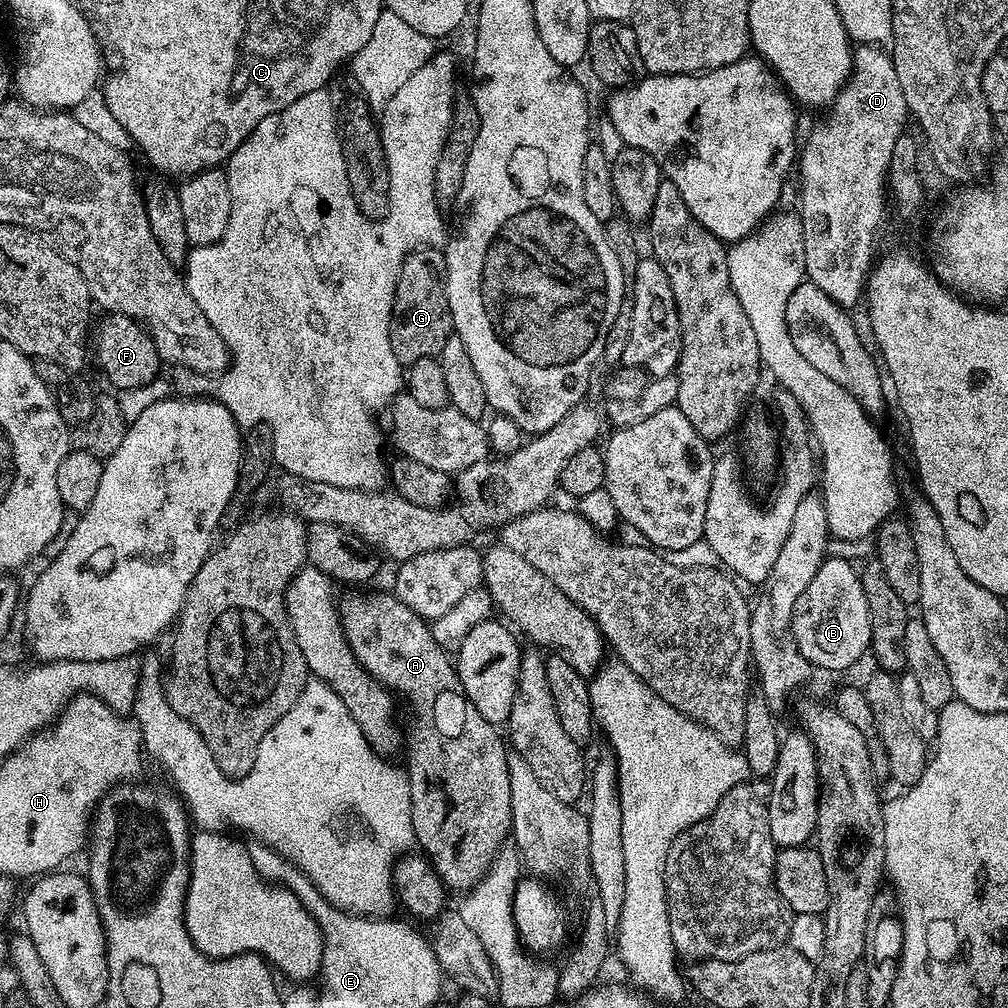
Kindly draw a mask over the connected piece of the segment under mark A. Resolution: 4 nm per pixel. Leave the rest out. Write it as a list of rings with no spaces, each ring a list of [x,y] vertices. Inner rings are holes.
[[[356,590],[353,596],[348,596],[339,601],[340,621],[344,627],[346,638],[350,642],[350,650],[354,650],[354,658],[369,672],[382,687],[395,694],[401,701],[408,703],[408,708],[412,711],[412,725],[406,728],[406,752],[408,748],[408,764],[406,771],[408,774],[408,785],[410,786],[410,802],[412,803],[412,825],[416,834],[416,844],[422,849],[423,855],[432,864],[433,870],[440,876],[446,889],[459,894],[467,893],[475,884],[483,880],[488,868],[496,860],[496,855],[505,847],[512,830],[512,807],[510,806],[510,778],[508,777],[508,758],[510,755],[509,745],[505,737],[498,733],[497,725],[491,724],[475,709],[475,706],[467,698],[466,690],[463,689],[459,680],[457,665],[453,657],[434,638],[429,621],[422,619],[418,614],[398,599],[391,591],[388,592],[364,592],[368,590]]]

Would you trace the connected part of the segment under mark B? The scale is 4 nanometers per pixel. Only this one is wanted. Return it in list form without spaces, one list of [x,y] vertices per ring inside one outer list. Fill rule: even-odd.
[[[835,554],[825,559],[810,586],[802,590],[802,598],[798,598],[792,633],[800,653],[817,669],[840,672],[866,656],[872,643],[870,610],[866,606],[866,594],[862,594],[860,573],[855,567],[852,569],[850,561]]]

